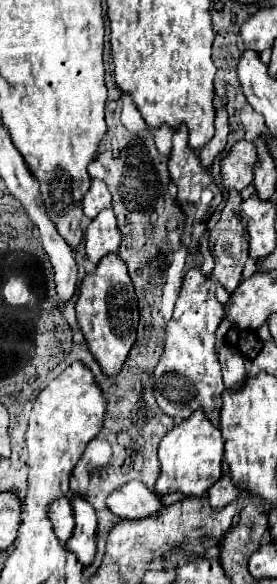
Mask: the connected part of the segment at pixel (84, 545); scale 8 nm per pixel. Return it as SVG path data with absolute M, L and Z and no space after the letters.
M80 495L72 499L72 507L76 527L64 547L68 553L76 555L82 567L90 567L96 555L96 513L92 505L88 505L88 501Z

